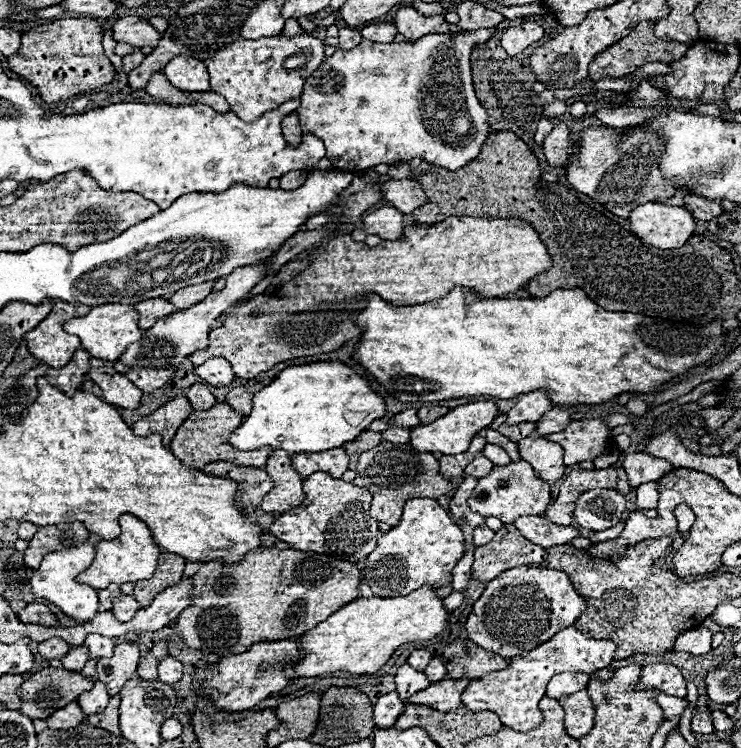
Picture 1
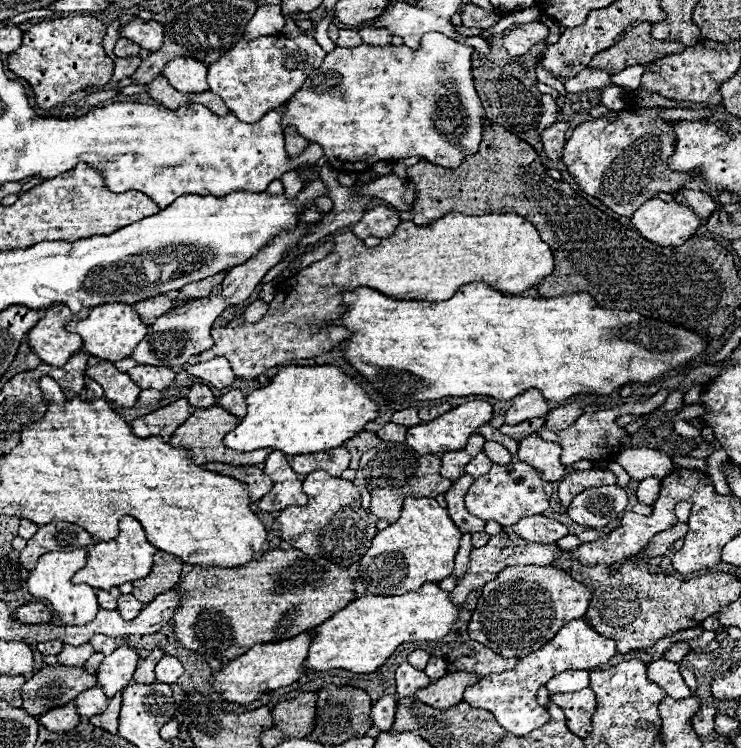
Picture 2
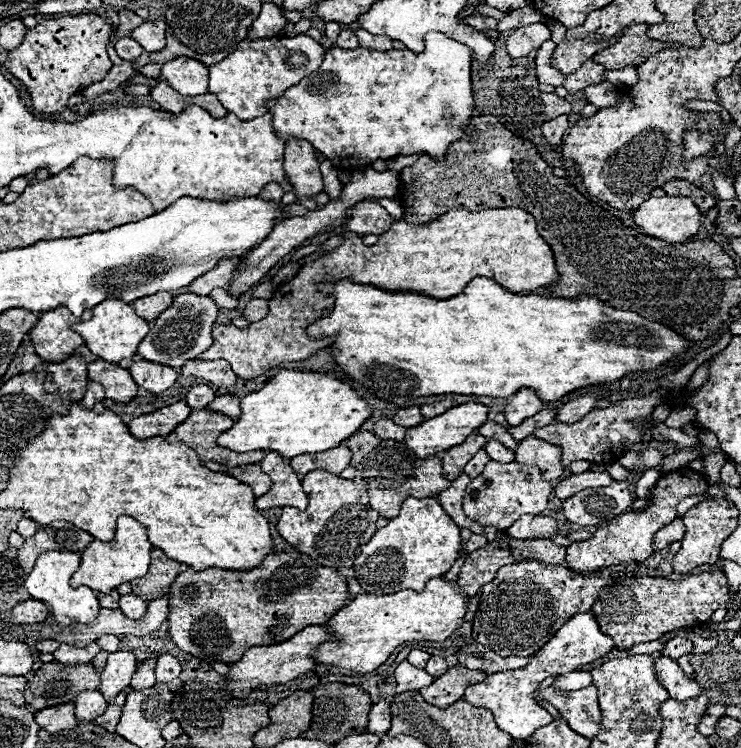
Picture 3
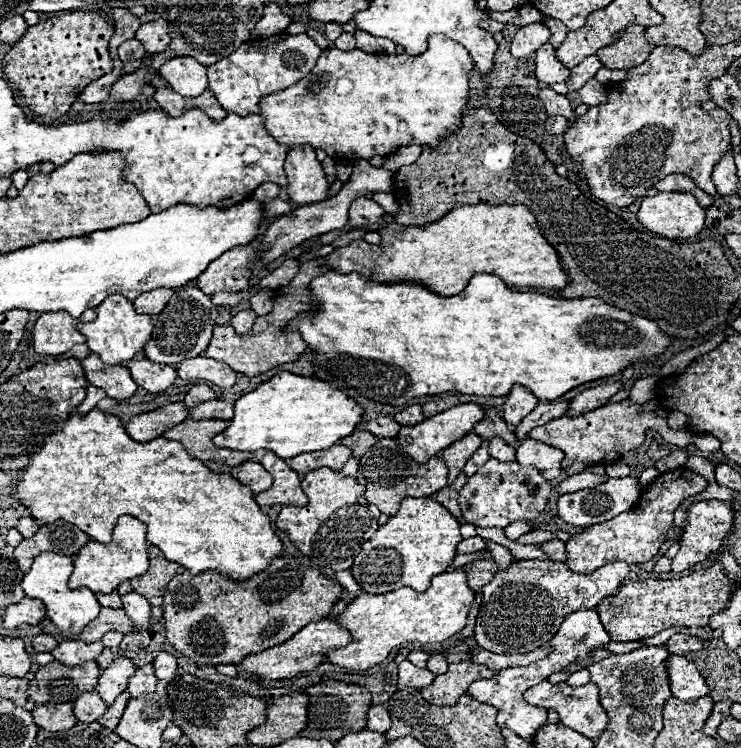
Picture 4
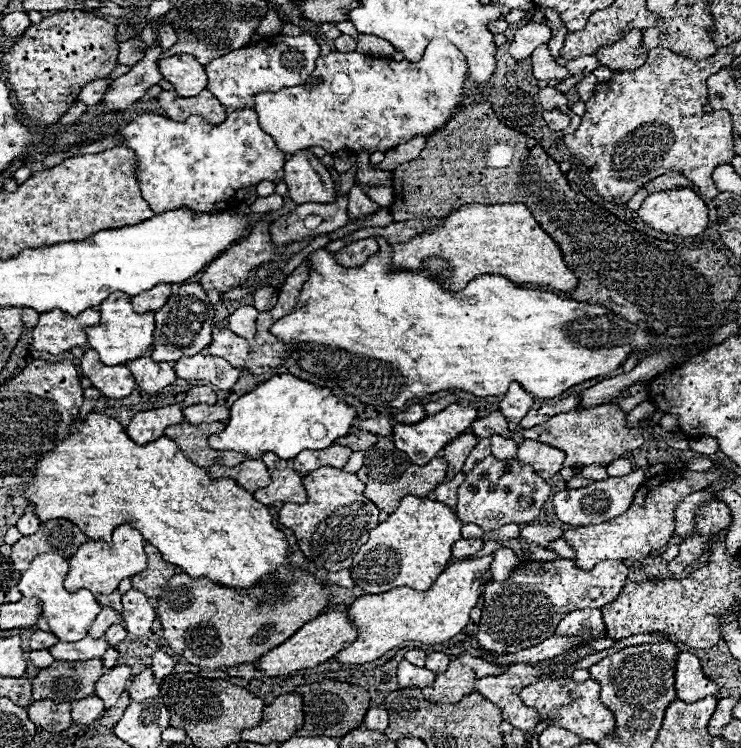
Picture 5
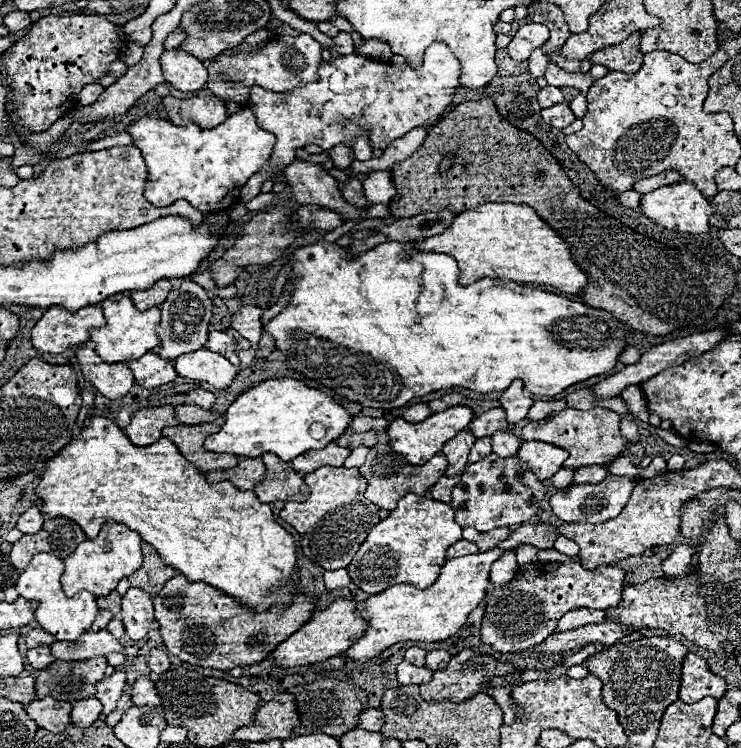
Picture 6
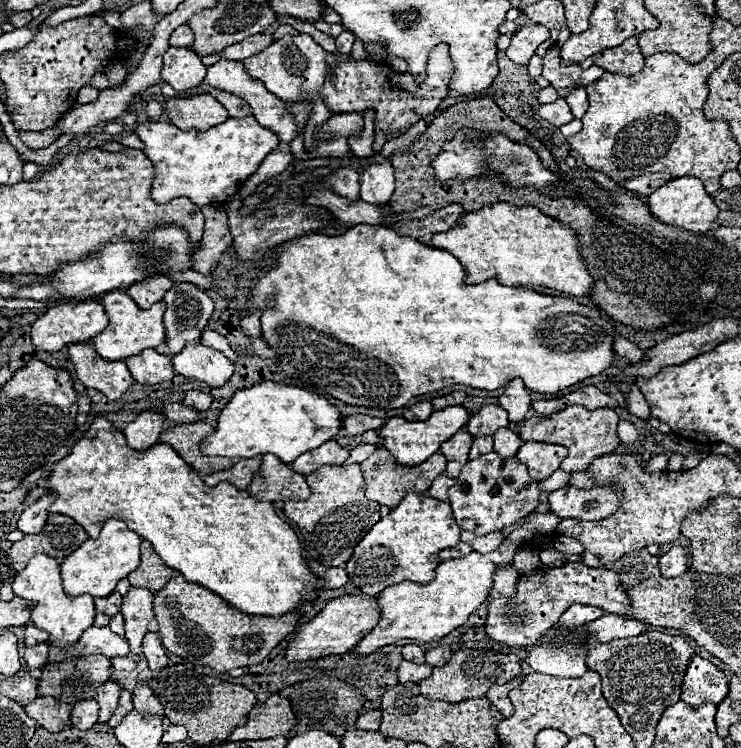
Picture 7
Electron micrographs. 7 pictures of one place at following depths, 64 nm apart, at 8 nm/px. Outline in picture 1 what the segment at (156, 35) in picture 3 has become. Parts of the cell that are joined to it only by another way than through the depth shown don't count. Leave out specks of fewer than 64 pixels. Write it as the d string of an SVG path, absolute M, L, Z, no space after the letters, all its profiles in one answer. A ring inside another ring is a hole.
M126 16L112 26L112 38L116 42L134 44L134 48L142 48L146 44L156 46L162 36L146 20L138 16Z

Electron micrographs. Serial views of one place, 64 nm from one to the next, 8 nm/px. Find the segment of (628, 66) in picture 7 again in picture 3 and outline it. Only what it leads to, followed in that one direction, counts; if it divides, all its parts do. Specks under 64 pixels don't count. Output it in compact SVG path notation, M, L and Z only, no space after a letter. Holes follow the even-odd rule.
M632 24L622 38L610 46L592 56L596 64L602 64L606 70L620 70L626 66L638 66L648 60L654 52L660 48L680 48L680 44L666 44L660 40L648 38L648 24Z

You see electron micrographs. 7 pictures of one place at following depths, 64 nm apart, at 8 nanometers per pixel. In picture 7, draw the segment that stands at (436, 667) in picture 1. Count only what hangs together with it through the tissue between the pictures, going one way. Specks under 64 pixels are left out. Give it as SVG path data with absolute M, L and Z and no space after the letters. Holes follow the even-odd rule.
M440 646L440 648L434 648L434 650L426 652L426 664L442 666L442 664L446 664L450 660L450 656L452 656L450 646Z

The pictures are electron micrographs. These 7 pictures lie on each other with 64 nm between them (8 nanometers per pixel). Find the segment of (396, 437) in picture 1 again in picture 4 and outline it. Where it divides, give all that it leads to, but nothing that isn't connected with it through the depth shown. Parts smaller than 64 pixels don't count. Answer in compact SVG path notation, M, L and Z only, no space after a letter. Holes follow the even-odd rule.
M380 416L376 420L368 422L368 432L374 432L374 436L378 438L396 438L402 426L398 426L390 416Z

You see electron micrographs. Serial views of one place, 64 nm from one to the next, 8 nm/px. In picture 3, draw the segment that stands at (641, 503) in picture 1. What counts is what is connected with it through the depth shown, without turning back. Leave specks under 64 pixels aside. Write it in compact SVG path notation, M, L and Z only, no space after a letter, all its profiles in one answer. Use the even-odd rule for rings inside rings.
M648 470L648 472L644 472L644 474L640 476L638 484L636 484L636 496L638 496L638 498L642 498L642 500L648 500L648 498L650 498L650 494L654 492L656 480L658 480L660 476L662 476L662 474L660 474L660 472L656 472L656 470Z

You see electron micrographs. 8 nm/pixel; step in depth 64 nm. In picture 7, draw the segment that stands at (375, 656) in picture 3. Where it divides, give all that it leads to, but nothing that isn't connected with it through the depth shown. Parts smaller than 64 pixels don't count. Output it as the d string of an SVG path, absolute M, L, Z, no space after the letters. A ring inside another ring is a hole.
M534 512L526 520L528 522L524 522L518 530L514 530L490 554L470 552L468 556L440 562L438 568L436 568L434 582L430 582L426 586L406 580L406 582L394 584L394 586L386 588L384 592L380 592L376 596L376 604L378 604L378 610L380 610L380 620L374 626L374 630L370 630L354 646L352 654L368 656L368 654L376 652L378 648L394 644L394 642L398 642L402 638L416 638L416 640L422 640L422 642L438 642L444 636L448 636L452 630L456 630L458 626L462 626L468 620L468 616L474 610L478 610L480 604L486 602L486 598L490 594L490 588L492 588L492 574L494 574L496 566L510 564L514 560L514 554L520 548L542 550L544 542L538 542L534 530L540 530L544 536L554 538L556 536L556 526L560 522L558 516L554 516L554 514L540 514L540 512Z

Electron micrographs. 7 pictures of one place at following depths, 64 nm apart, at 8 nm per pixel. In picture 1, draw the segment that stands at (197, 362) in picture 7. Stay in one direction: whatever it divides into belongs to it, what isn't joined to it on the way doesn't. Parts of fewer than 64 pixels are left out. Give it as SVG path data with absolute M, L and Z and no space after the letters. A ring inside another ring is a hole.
M210 358L210 360L206 360L204 364L194 368L194 374L198 374L200 378L204 378L208 384L212 384L216 388L228 386L234 380L232 366L224 358Z

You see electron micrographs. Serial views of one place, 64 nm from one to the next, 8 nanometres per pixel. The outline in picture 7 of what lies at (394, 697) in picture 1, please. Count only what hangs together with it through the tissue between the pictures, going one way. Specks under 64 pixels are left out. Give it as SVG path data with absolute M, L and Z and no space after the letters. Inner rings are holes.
M362 710L358 720L356 720L356 728L358 730L378 730L380 728L380 720L382 720L382 712L380 710Z

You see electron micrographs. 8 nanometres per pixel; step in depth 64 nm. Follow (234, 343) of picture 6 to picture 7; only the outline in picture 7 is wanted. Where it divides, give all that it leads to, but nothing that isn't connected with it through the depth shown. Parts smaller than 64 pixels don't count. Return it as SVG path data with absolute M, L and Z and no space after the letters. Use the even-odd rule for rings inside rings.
M204 330L204 334L202 334L202 344L210 346L210 348L218 348L218 352L226 354L226 358L230 358L232 362L236 362L236 352L230 348L230 342L228 342L224 336L220 336L218 332L214 332L214 330Z

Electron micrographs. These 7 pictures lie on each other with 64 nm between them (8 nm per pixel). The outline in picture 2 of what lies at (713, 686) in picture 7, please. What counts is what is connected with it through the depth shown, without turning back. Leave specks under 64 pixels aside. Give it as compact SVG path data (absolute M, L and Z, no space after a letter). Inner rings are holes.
M656 660L648 666L648 680L658 684L670 698L688 698L692 696L690 688L684 684L682 674L674 662Z

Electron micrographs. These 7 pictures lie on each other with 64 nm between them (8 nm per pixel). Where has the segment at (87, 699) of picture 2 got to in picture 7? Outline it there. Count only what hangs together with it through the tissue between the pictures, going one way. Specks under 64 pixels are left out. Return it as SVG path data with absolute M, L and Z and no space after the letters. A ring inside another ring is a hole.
M82 700L78 704L74 704L72 708L72 716L70 716L70 724L80 728L80 730L88 730L98 722L98 702L96 700Z

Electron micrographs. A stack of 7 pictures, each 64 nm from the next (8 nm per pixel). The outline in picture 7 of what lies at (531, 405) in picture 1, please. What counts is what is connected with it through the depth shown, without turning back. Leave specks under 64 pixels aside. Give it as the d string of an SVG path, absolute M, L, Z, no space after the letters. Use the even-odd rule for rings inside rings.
M520 378L512 380L506 386L506 392L500 396L500 406L508 412L510 422L522 422L526 412L530 410L530 404L532 404L532 398Z

